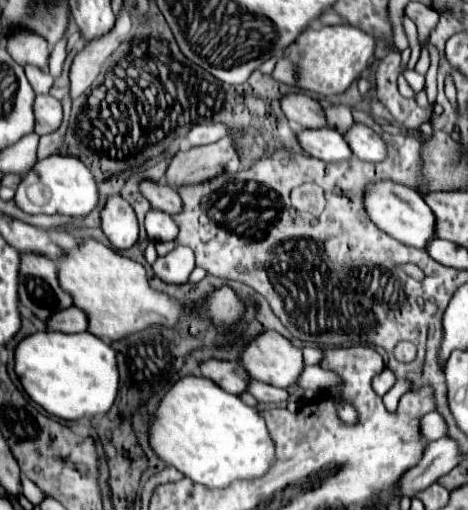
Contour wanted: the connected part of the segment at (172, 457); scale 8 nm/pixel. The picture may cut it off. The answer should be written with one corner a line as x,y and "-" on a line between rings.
185,376
169,390
169,394
165,394
159,404
159,414
151,424
151,448
163,462
175,466
183,476
209,490
225,490
235,480
261,478
277,462
275,442
259,410
247,406
239,396
221,390
215,382
203,376

